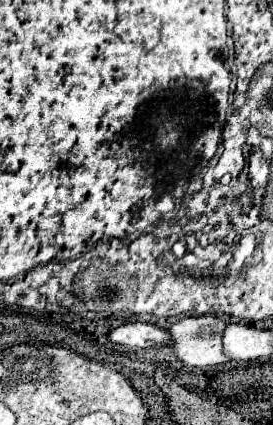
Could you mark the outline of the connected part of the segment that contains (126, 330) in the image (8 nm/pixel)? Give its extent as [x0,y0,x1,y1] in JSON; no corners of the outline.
[107,323,169,347]

